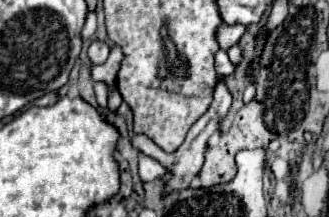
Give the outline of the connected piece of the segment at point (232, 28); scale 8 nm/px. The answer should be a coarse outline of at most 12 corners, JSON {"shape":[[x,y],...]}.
{"shape":[[221,23],[217,43],[223,51],[237,45],[245,25]]}

